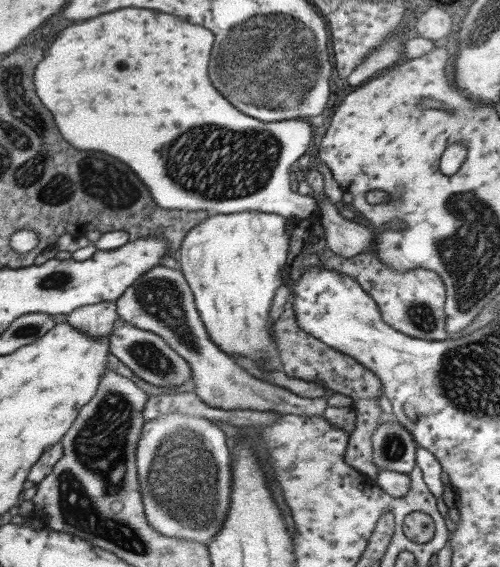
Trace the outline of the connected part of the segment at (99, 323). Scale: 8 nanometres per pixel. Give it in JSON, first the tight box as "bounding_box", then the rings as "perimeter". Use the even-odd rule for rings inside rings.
{"bounding_box":[67,303,121,337],"perimeter":[[[100,303],[75,309],[67,315],[69,324],[92,337],[108,337],[121,322],[116,303]]]}

